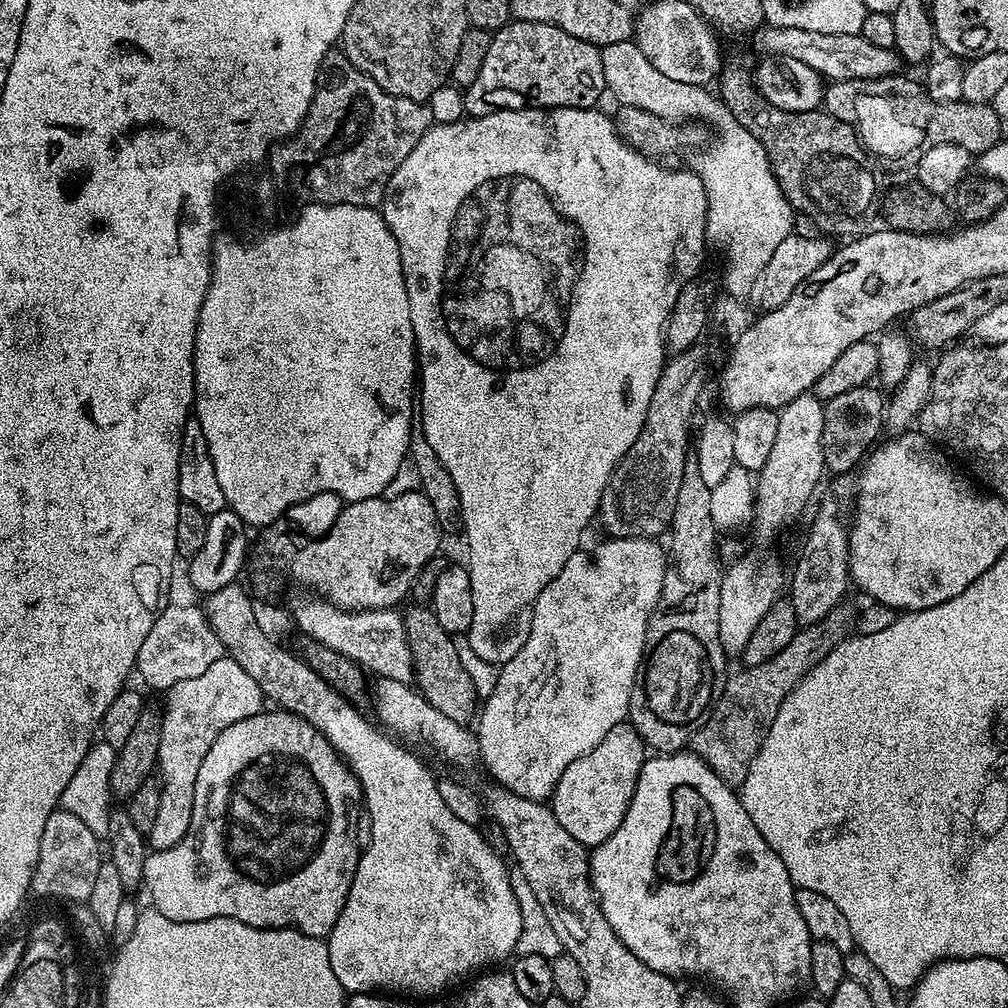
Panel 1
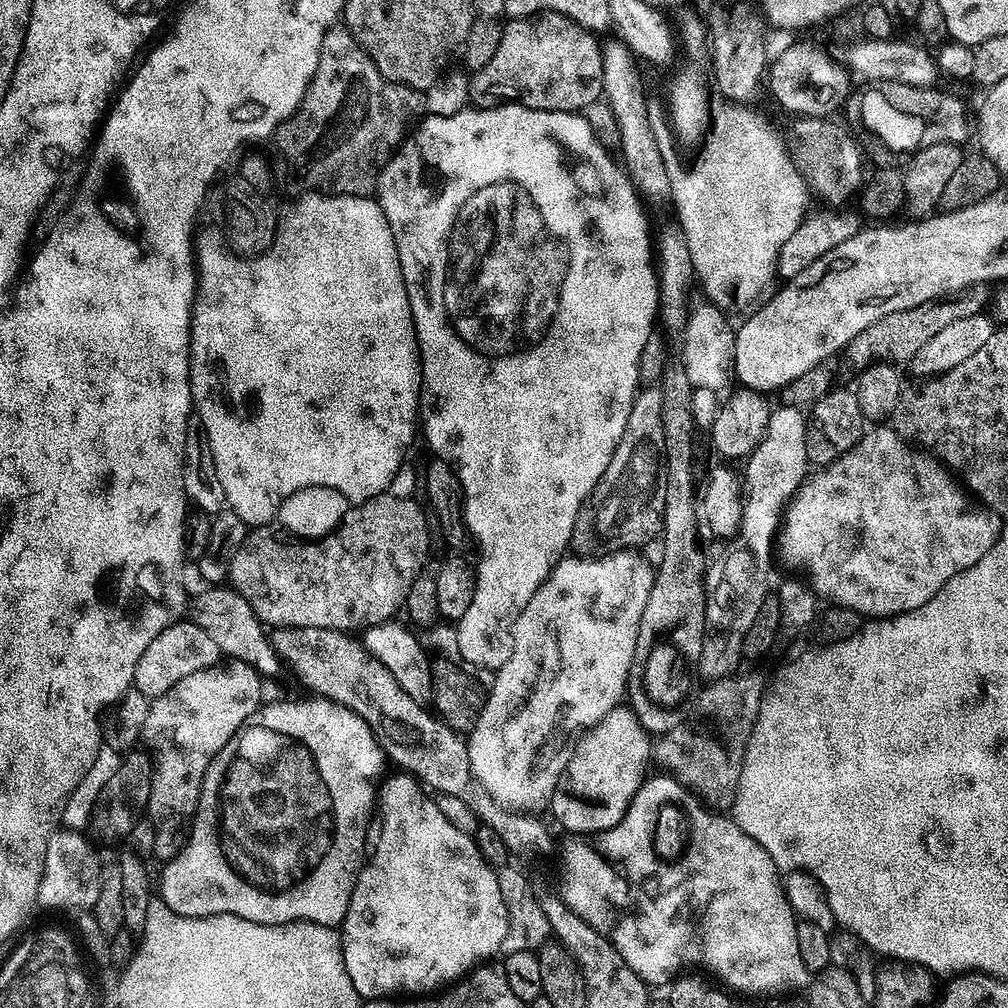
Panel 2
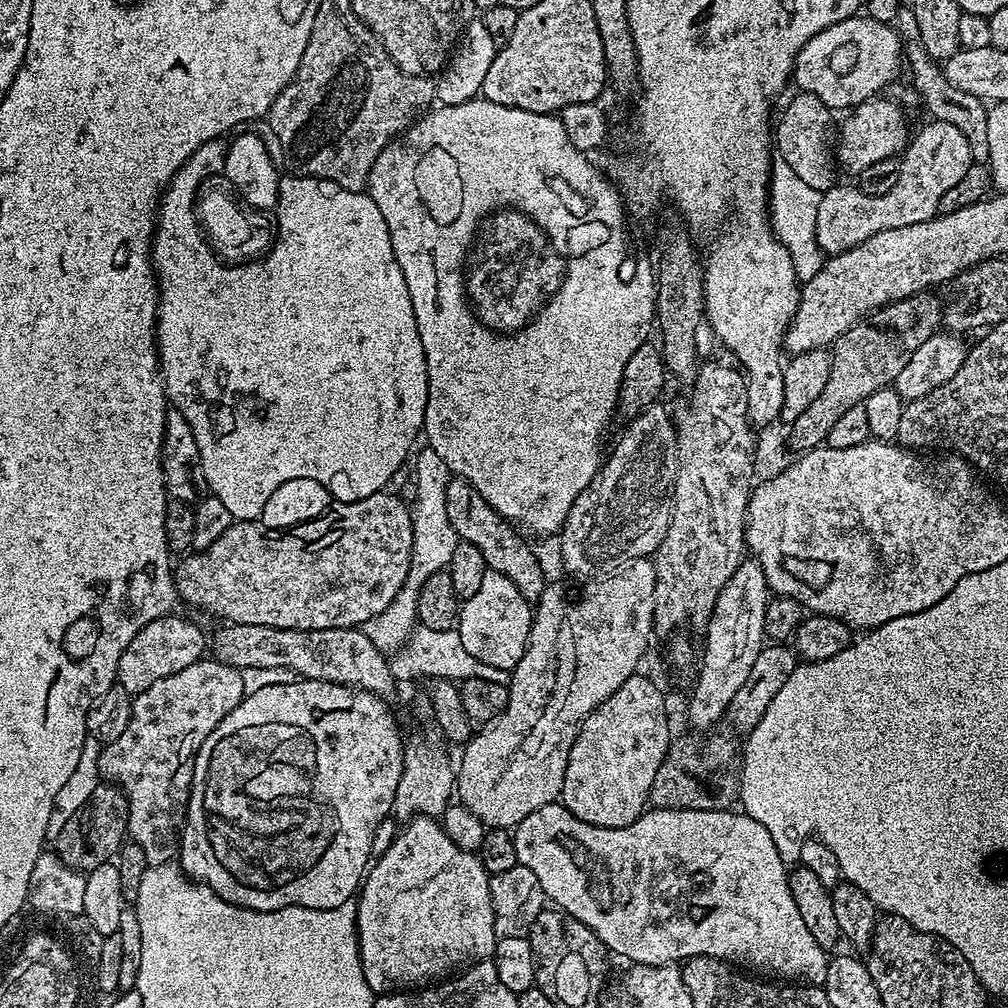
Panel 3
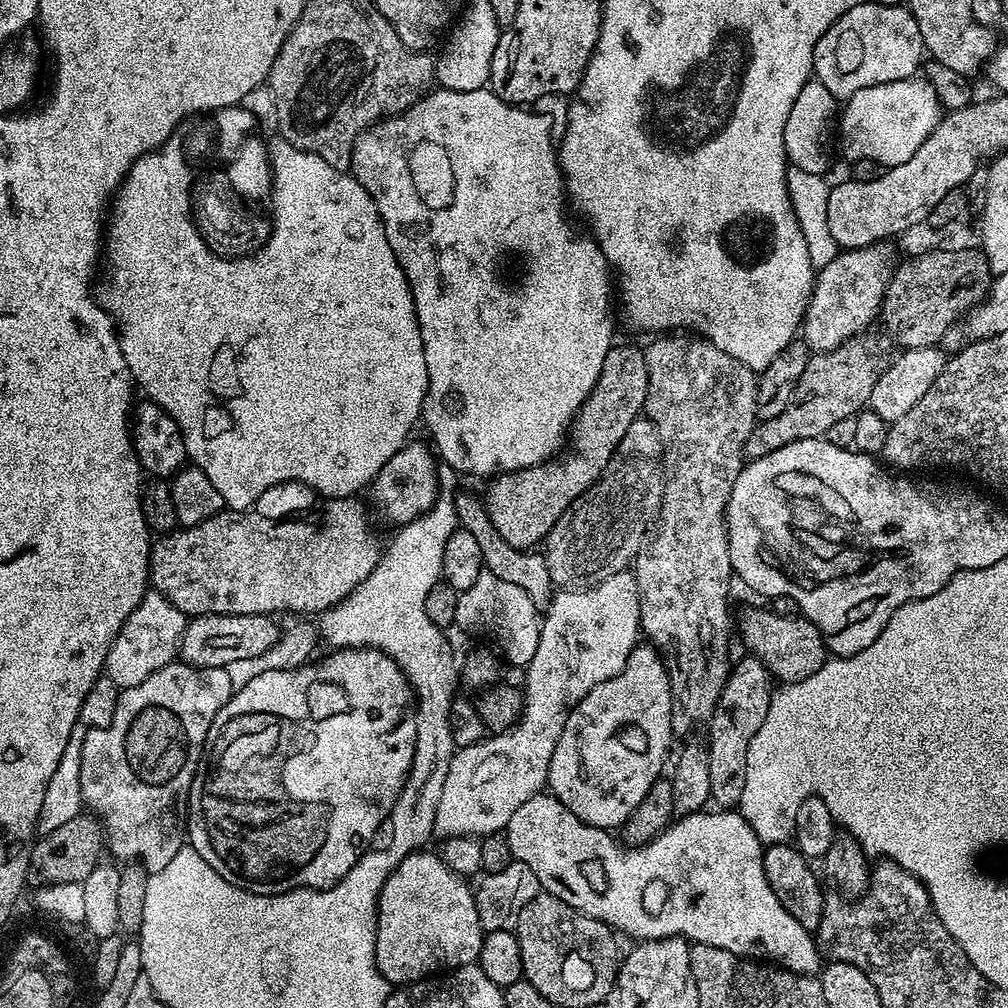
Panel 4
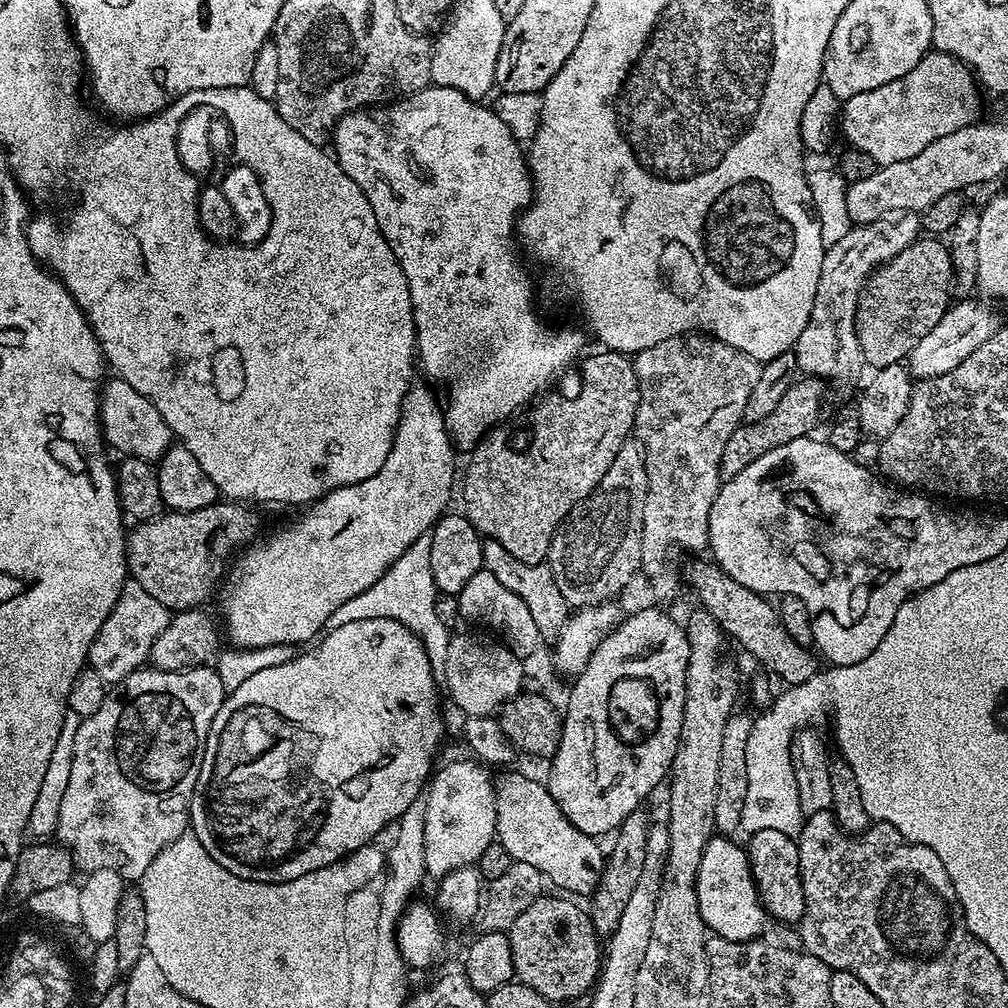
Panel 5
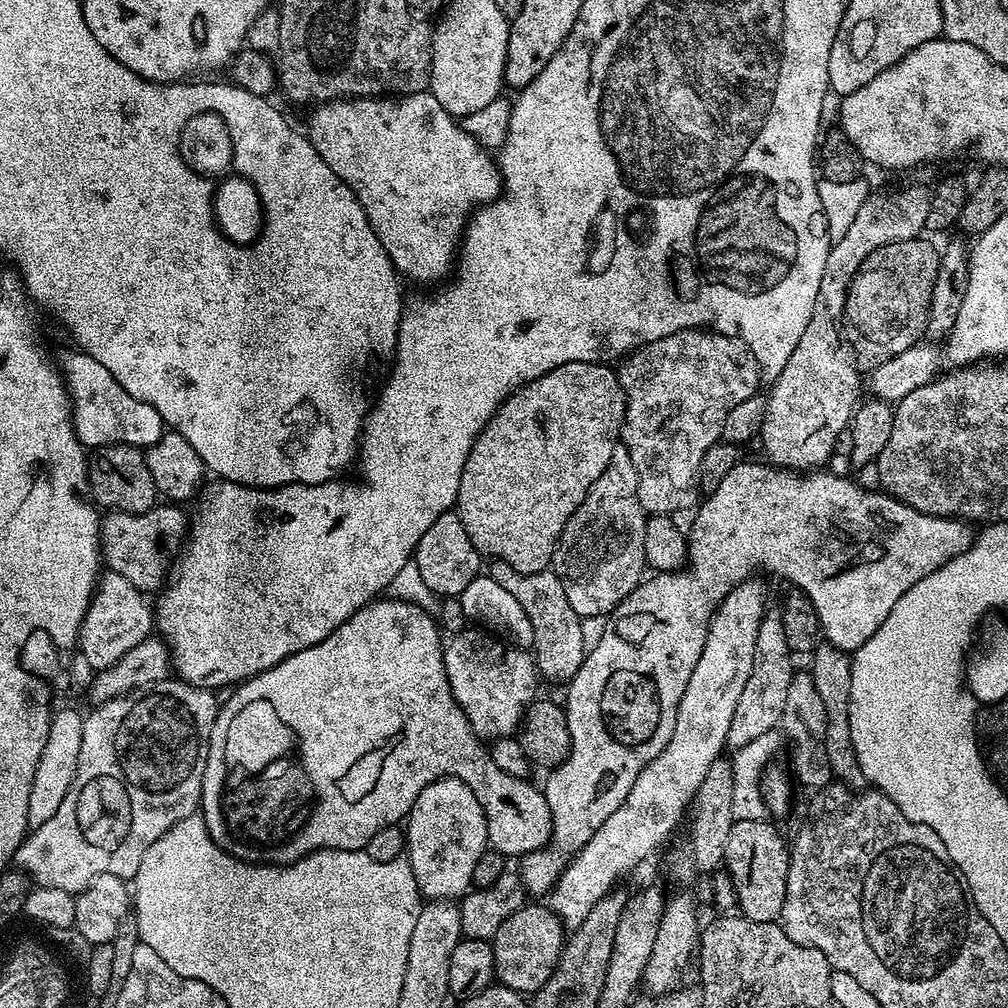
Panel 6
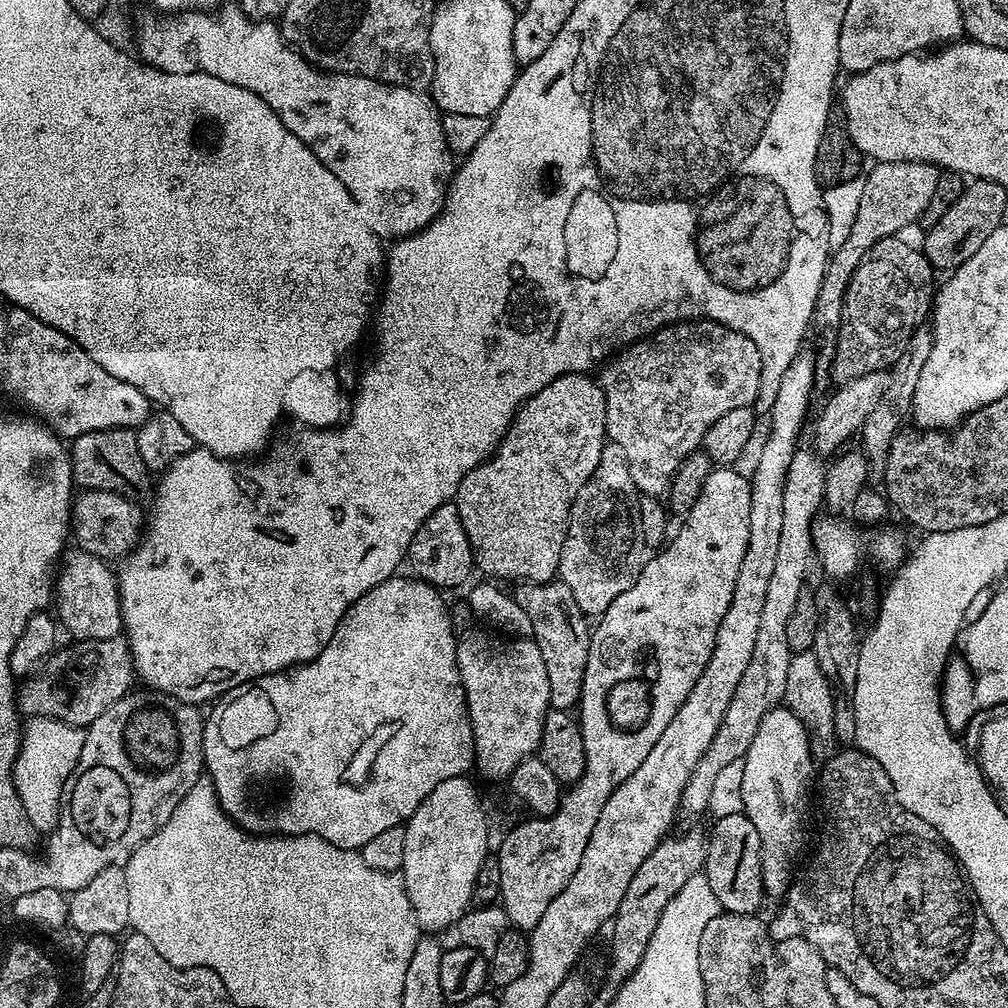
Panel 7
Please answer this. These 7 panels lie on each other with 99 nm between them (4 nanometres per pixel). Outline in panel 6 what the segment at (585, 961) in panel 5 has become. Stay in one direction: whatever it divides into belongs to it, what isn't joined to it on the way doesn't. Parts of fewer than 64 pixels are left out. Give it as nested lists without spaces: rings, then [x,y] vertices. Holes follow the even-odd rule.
[[[530,902],[510,914],[490,941],[494,950],[497,983],[525,996],[537,992],[556,969],[566,942],[566,930],[560,917],[547,905]]]

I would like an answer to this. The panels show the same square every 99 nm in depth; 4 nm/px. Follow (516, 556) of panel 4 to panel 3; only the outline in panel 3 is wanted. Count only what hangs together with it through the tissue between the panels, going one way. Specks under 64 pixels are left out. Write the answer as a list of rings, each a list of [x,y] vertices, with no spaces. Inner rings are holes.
[[[453,475],[446,486],[446,512],[450,514],[450,524],[463,543],[478,546],[482,558],[486,558],[491,571],[510,578],[519,586],[530,602],[539,601],[545,595],[544,568],[536,557],[536,552],[511,528],[509,521],[501,516],[465,476]]]

